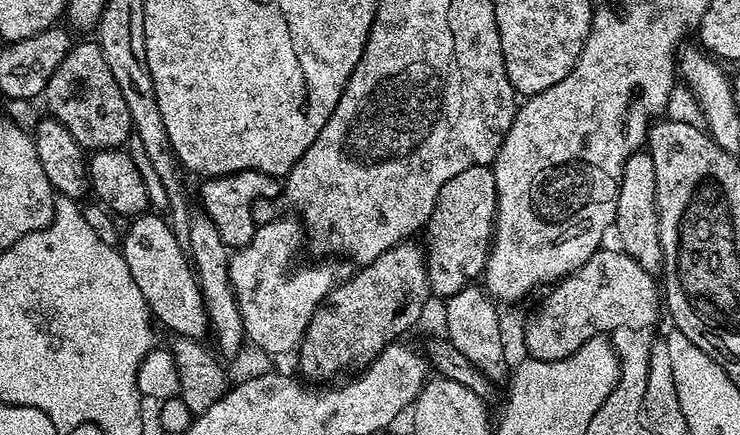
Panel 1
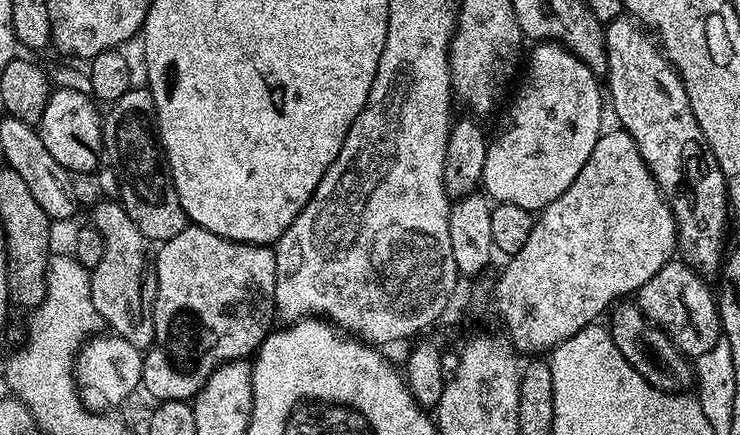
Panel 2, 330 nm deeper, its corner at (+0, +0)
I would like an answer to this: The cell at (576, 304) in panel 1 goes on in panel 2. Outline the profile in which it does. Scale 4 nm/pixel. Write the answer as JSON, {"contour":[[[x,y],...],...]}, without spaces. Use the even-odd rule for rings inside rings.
{"contour":[[[673,258],[668,261],[650,282],[646,282],[635,293],[634,303],[647,320],[674,342],[685,356],[695,358],[706,354],[710,346],[714,346],[722,338],[720,327],[720,309],[717,297],[708,289],[708,284],[703,275],[697,272],[691,264]]]}

